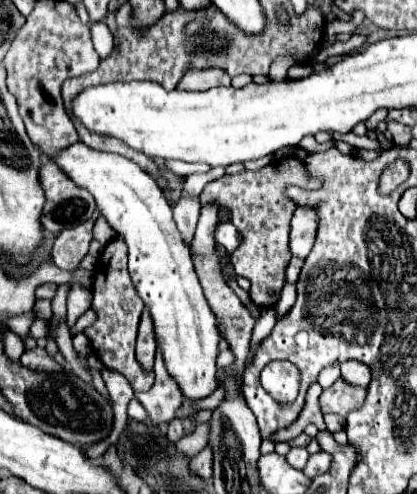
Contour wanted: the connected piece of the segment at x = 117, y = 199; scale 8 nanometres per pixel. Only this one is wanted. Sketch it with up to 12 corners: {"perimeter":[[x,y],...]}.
{"perimeter":[[83,142],[57,162],[129,248],[183,396],[217,390],[215,316],[155,180]]}

